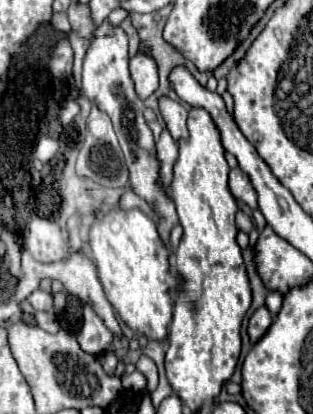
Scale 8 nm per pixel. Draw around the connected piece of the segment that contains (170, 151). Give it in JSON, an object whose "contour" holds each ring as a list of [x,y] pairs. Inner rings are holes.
{"contour":[[[163,129],[161,139],[157,141],[157,157],[159,157],[161,165],[163,165],[163,169],[161,169],[161,181],[163,181],[165,187],[169,187],[171,177],[173,177],[173,163],[177,161],[177,143],[167,133],[167,129]]]}

